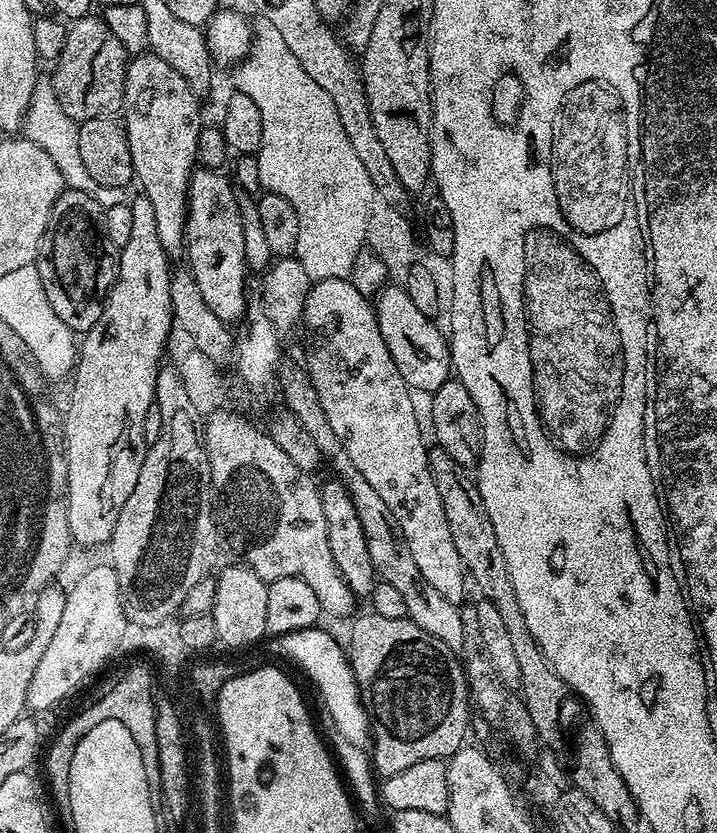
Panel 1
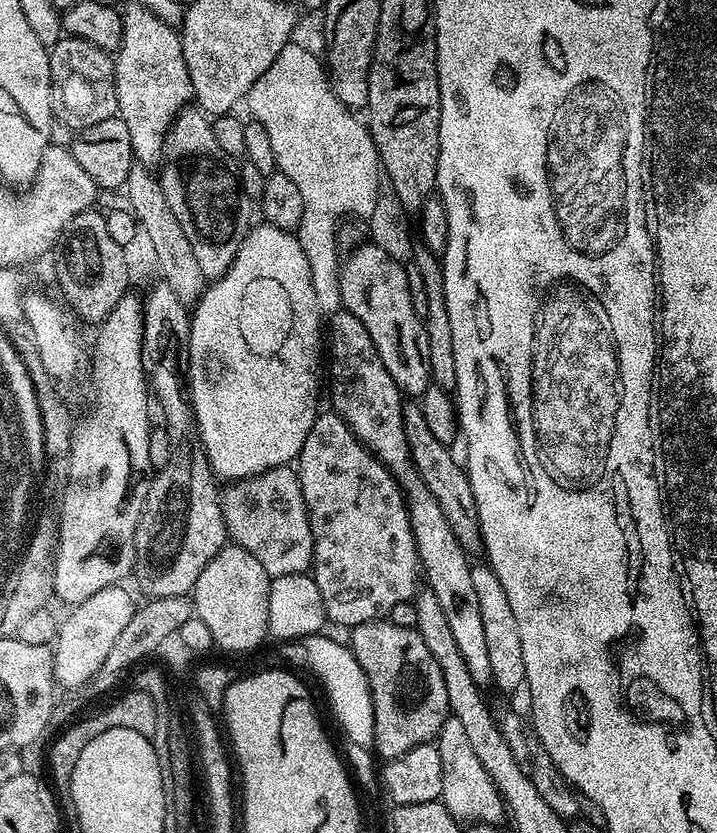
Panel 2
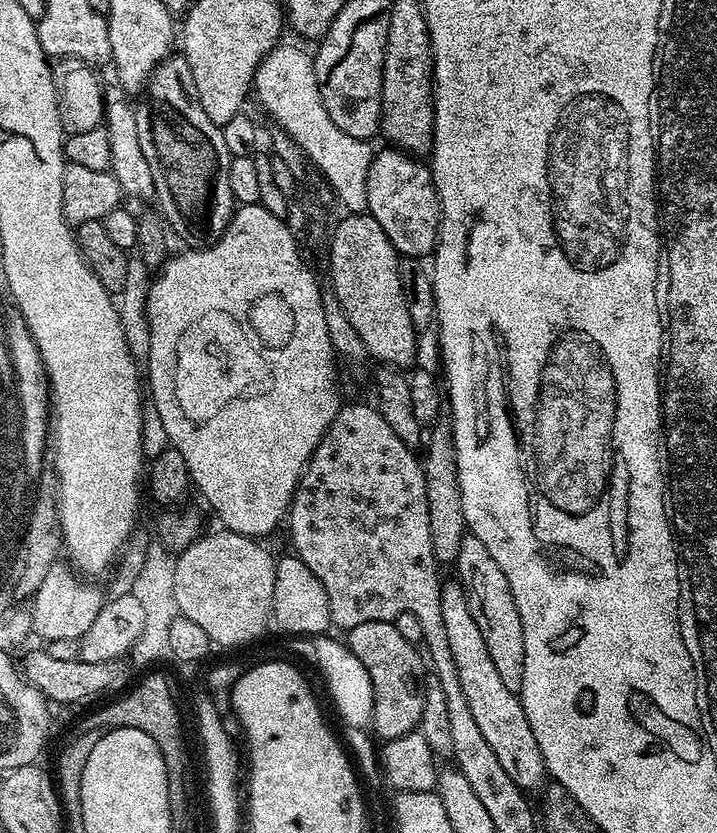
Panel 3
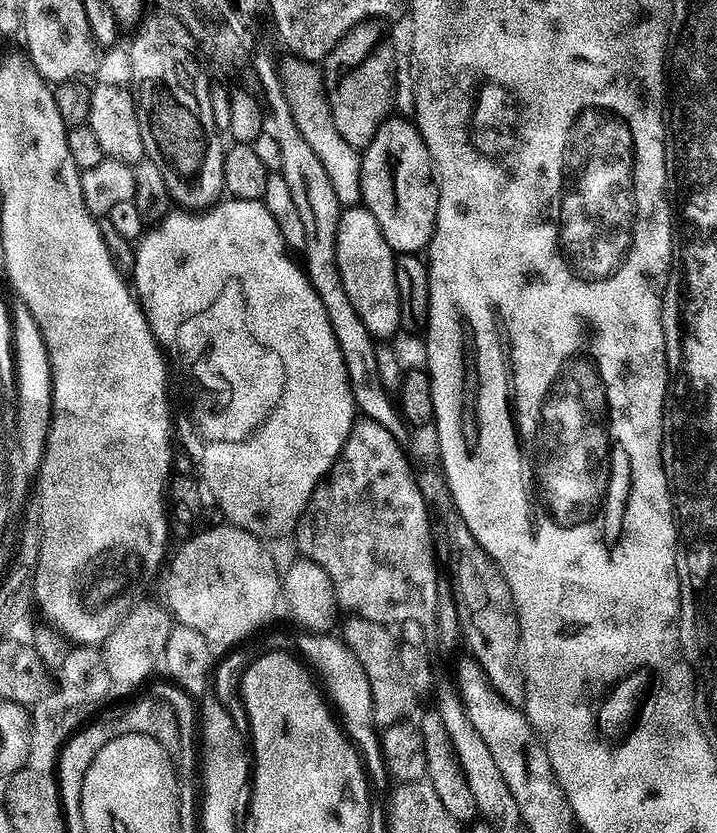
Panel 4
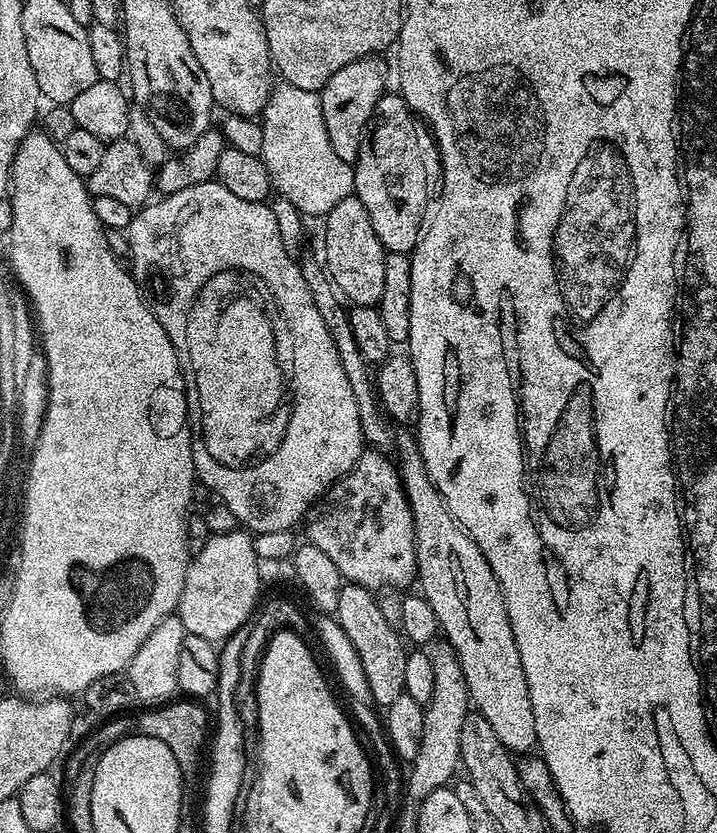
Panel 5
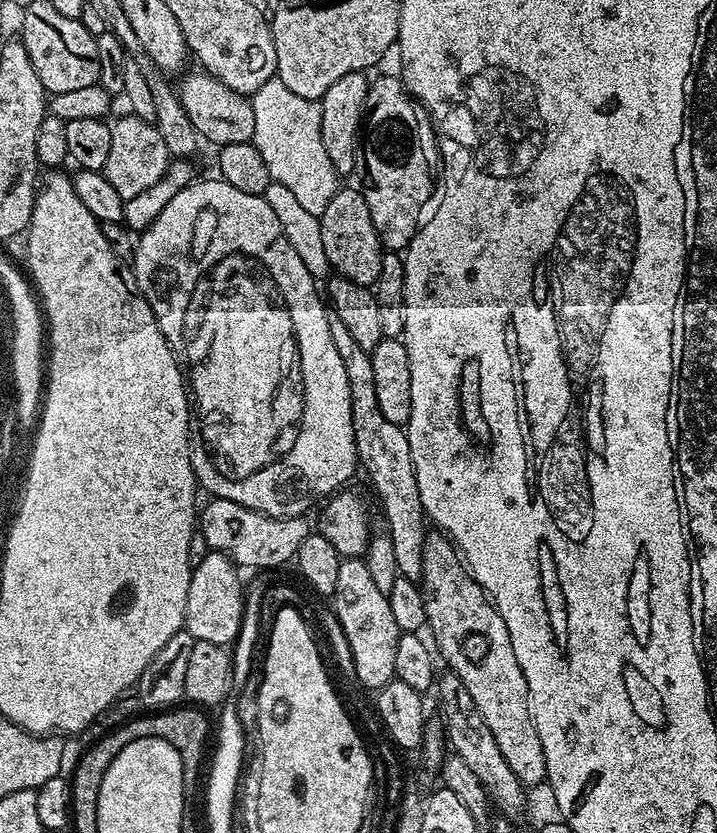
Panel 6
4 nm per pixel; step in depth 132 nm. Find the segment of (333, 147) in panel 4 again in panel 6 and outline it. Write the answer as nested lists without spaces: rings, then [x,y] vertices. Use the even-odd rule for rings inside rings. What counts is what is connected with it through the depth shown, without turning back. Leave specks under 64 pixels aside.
[[[277,75],[269,78],[257,92],[253,92],[250,99],[254,110],[252,140],[258,154],[262,154],[262,159],[266,162],[266,170],[270,170],[270,178],[286,186],[307,213],[320,217],[326,206],[330,206],[330,198],[334,198],[338,191],[338,177],[334,166],[330,166],[326,146],[322,146],[322,114],[319,103],[294,94],[294,90],[289,90],[286,82],[282,82]]]

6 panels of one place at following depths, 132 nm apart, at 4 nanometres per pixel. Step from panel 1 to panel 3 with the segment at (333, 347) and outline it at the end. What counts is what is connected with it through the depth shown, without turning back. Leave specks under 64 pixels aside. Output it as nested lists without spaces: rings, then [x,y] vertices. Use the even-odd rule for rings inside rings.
[[[459,582],[445,583],[440,589],[442,598],[442,622],[446,625],[446,638],[450,642],[450,655],[454,657],[454,667],[458,670],[458,683],[462,685],[462,695],[470,705],[470,711],[478,722],[478,730],[486,737],[490,750],[498,757],[502,770],[514,778],[520,788],[539,789],[546,780],[546,769],[542,750],[538,750],[538,742],[534,742],[534,730],[530,730],[530,722],[526,722],[524,707],[520,705],[517,693],[506,690],[498,669],[490,658],[490,650],[486,650],[486,642],[478,631],[478,622],[474,622],[474,614],[470,614],[468,596]]]

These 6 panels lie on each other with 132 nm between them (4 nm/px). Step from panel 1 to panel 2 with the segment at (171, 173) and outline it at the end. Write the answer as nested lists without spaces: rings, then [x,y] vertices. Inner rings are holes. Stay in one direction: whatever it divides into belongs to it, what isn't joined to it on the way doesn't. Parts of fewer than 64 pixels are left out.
[[[133,2],[128,9],[125,7],[122,15],[122,42],[114,53],[116,110],[122,122],[126,122],[126,130],[130,130],[135,163],[156,166],[160,162],[164,135],[168,133],[173,118],[194,100],[186,58],[183,57],[181,33],[139,2]]]

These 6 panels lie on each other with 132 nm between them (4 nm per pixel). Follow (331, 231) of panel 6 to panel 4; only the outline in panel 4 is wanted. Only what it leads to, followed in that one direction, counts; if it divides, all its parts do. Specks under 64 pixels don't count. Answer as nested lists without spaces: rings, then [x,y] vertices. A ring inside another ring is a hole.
[[[348,206],[341,211],[336,235],[338,274],[342,278],[342,286],[346,286],[346,294],[350,297],[358,318],[362,318],[362,323],[366,330],[370,330],[373,338],[392,338],[388,336],[401,331],[398,282],[394,282],[396,258],[397,253],[392,251],[386,238],[382,238],[378,221],[368,208]]]

